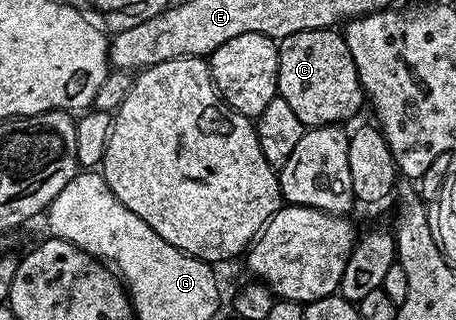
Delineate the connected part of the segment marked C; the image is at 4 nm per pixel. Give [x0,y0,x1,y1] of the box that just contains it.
[277,28,364,128]

